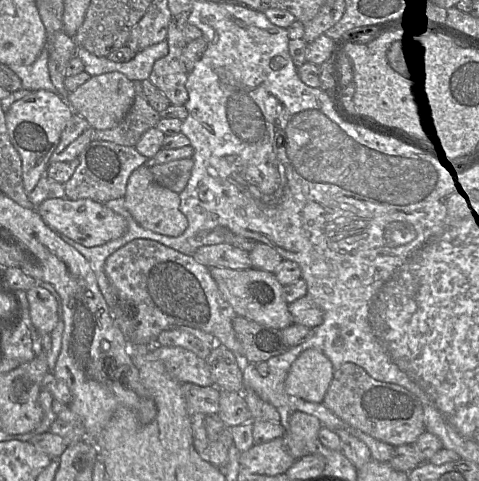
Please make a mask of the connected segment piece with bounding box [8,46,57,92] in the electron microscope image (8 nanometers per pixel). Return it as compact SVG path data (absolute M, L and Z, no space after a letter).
M46 46L32 64L27 66L11 64L8 67L21 79L21 89L29 91L43 89L50 92L57 92L51 82L48 70L48 50Z

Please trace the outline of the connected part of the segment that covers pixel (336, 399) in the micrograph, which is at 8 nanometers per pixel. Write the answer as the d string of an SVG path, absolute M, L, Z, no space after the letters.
M351 362L334 370L322 403L348 425L394 447L414 444L426 431L421 403L411 391L400 385L377 381Z

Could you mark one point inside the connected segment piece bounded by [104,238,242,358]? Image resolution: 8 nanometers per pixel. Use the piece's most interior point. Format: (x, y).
(157, 288)

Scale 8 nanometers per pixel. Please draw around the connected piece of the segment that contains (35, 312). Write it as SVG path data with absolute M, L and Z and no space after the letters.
M37 284L26 291L31 324L38 333L51 333L59 321L55 297Z

